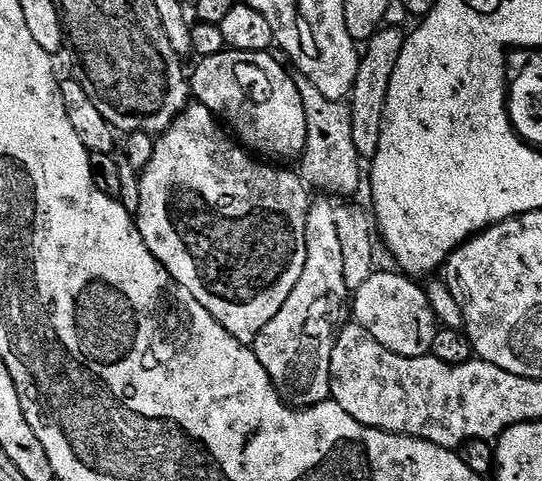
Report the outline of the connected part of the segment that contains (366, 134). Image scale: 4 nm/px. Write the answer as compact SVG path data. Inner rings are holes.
M381 27L365 43L357 67L357 79L353 83L349 98L353 119L353 147L363 159L377 155L377 147L381 143L385 99L389 95L389 79L393 79L393 67L397 67L397 59L401 59L401 47L405 40L404 30L387 28Z

